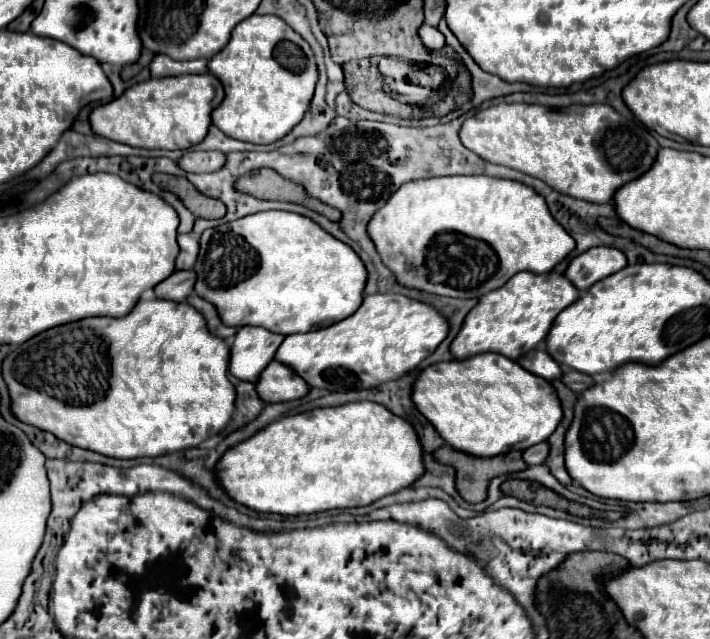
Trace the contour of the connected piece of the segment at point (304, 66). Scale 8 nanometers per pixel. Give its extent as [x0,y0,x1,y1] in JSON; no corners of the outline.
[208,14,318,144]

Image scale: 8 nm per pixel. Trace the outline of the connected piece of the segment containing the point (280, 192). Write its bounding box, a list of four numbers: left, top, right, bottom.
[234,168,340,222]

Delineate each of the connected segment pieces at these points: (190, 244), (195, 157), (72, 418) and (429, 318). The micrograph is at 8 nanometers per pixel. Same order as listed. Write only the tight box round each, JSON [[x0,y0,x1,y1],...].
[[176,234,198,270],[178,150,226,172],[2,300,234,458],[274,294,448,392]]

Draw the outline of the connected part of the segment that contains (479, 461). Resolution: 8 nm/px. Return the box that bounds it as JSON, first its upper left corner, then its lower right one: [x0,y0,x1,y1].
[434,446,526,504]

